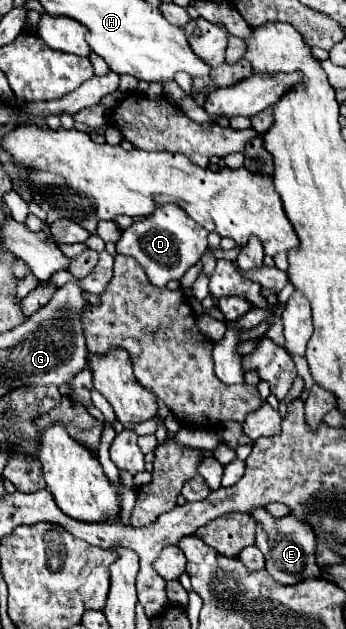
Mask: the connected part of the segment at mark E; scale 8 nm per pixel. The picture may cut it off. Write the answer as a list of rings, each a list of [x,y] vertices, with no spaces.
[[[252,508],[250,516],[256,520],[256,542],[254,546],[266,558],[268,574],[282,584],[298,584],[308,578],[318,578],[320,568],[316,564],[316,534],[310,524],[288,514],[284,518],[274,518],[266,508]]]

